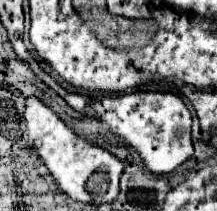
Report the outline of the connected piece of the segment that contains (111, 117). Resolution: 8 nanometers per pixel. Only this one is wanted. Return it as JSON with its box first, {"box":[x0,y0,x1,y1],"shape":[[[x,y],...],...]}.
{"box":[94,90,194,174],"shape":[[[140,90],[122,96],[104,96],[94,102],[94,112],[120,138],[128,140],[128,144],[142,156],[144,164],[154,174],[172,172],[194,152],[190,138],[192,114],[186,108],[186,104],[172,92]]]}

